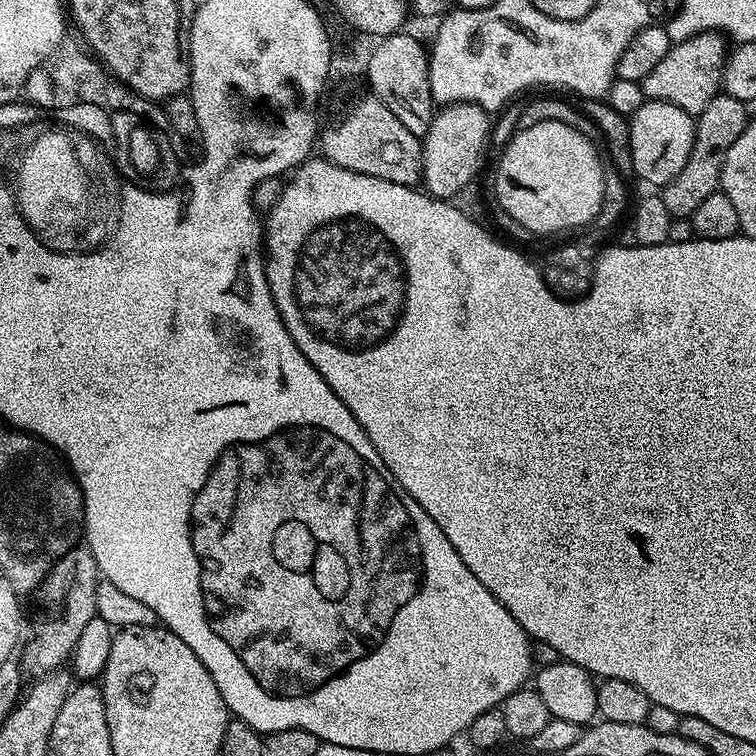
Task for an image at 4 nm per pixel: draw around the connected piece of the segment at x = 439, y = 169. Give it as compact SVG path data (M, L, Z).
M446 104L433 115L428 133L422 137L423 191L437 198L451 198L462 186L477 179L484 164L484 151L490 148L490 116L476 104Z

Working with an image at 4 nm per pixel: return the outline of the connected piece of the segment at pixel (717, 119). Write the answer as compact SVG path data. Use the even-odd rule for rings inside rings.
M718 94L695 117L696 133L694 146L690 150L690 158L686 158L686 166L669 184L663 185L662 197L673 218L691 218L694 210L710 198L720 187L720 171L726 158L726 150L742 134L747 126L750 113L749 105L743 100L727 94Z

